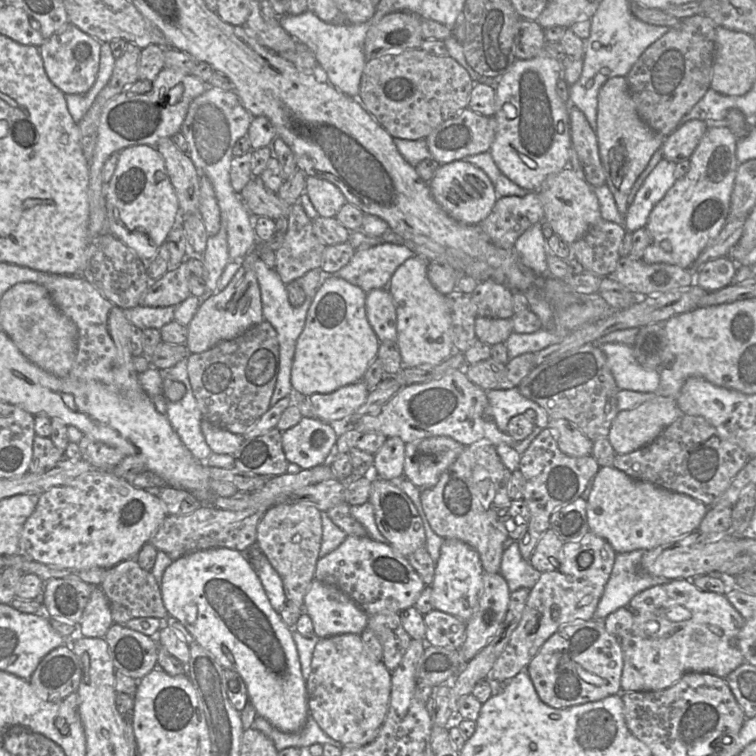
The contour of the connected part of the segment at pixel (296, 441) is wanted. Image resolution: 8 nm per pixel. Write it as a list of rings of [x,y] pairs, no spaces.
[[[302,417],[294,427],[282,432],[282,446],[288,463],[298,465],[302,470],[327,463],[333,456],[337,438],[346,430],[338,430],[318,418]]]

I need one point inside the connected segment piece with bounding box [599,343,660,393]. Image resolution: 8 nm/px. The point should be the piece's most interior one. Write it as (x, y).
(628, 374)

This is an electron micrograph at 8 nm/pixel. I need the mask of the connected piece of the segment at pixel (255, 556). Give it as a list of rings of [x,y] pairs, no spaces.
[[[259,548],[250,550],[249,555],[271,606],[279,613],[286,601],[281,577]]]

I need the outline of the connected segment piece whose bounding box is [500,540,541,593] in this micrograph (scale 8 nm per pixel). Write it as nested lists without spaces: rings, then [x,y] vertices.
[[[517,540],[504,550],[500,573],[506,580],[511,593],[520,588],[531,589],[541,576],[541,572],[522,557]]]

